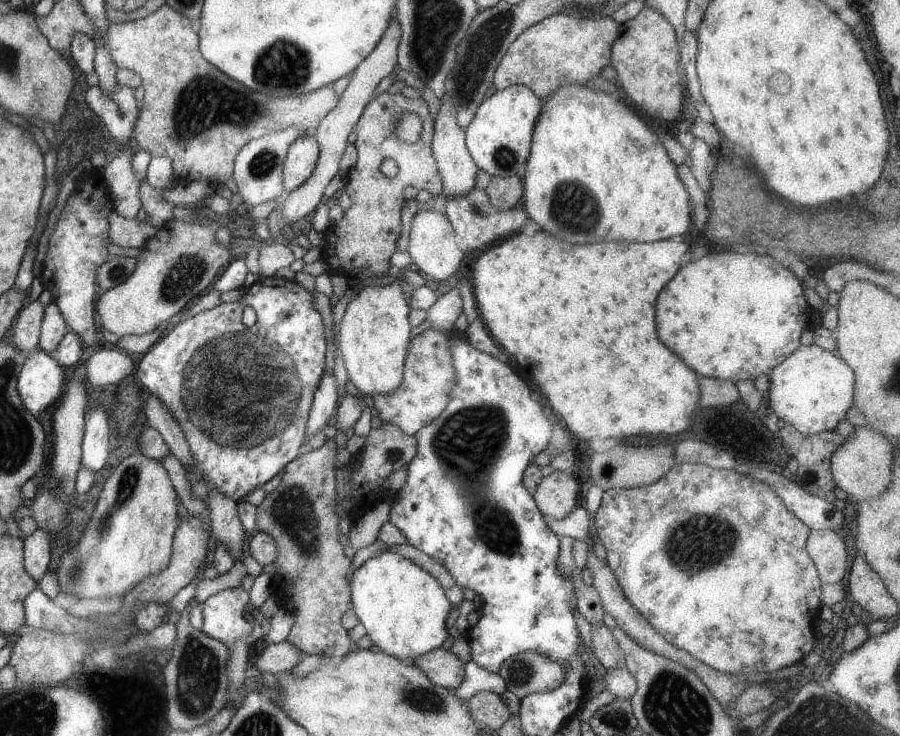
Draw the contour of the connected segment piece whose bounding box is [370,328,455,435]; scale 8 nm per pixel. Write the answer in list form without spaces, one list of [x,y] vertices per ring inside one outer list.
[[[437,328],[425,330],[409,339],[405,353],[403,380],[393,392],[373,394],[370,399],[373,413],[382,423],[394,424],[408,435],[414,435],[424,425],[429,424],[445,408],[449,400],[449,390],[455,384],[455,370],[451,364],[449,338],[451,331],[439,332]]]

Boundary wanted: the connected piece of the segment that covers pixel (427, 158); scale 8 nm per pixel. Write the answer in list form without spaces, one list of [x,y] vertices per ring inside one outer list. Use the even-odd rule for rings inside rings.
[[[383,92],[372,97],[365,105],[359,120],[355,123],[356,162],[345,173],[344,190],[351,200],[351,205],[343,213],[339,222],[327,226],[324,233],[324,243],[321,250],[321,260],[332,272],[344,276],[361,272],[361,268],[369,270],[369,274],[376,277],[388,270],[389,258],[395,249],[395,242],[401,231],[401,207],[404,199],[401,194],[413,180],[435,180],[435,194],[443,190],[441,176],[437,170],[435,158],[431,152],[434,133],[434,118],[429,112],[427,104],[421,98],[408,99],[400,93],[389,94]],[[413,112],[421,118],[421,136],[413,144],[399,142],[393,128],[401,114]],[[383,160],[394,160],[397,164],[397,174],[387,178],[379,172],[379,165]]]

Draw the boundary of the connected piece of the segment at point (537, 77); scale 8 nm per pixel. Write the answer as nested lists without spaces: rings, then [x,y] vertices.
[[[565,12],[550,14],[509,44],[495,68],[491,87],[503,90],[511,85],[523,85],[544,101],[563,84],[584,84],[610,64],[610,48],[619,29],[611,17],[588,13],[580,16],[569,16]]]

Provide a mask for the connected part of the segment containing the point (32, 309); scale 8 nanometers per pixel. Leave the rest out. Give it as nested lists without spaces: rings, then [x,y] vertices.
[[[36,299],[26,302],[16,317],[16,322],[10,328],[6,340],[15,348],[19,348],[19,352],[28,353],[31,348],[35,348],[35,345],[38,344],[43,310],[45,307]]]

